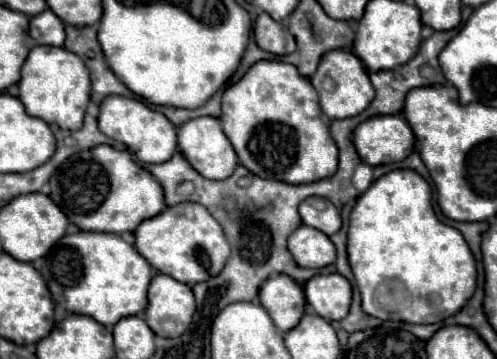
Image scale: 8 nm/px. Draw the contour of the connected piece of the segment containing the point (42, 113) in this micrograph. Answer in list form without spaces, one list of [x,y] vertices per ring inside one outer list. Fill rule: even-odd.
[[[37,45],[29,51],[29,57],[21,69],[19,99],[23,101],[31,117],[39,117],[49,125],[59,125],[61,129],[81,129],[87,101],[91,95],[91,81],[85,63],[71,51],[63,47]]]

